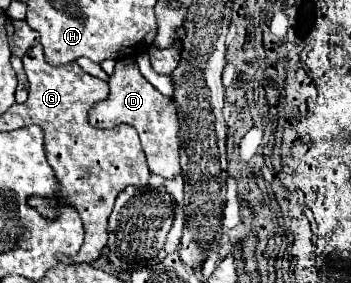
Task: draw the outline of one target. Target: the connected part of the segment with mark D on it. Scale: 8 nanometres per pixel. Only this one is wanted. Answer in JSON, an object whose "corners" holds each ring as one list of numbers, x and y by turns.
{"corners":[[119,59,115,63,115,71,109,77,109,99,103,103,93,105,89,111,89,123,93,127,115,127,115,125,131,125,137,129,141,137,141,145,147,157,149,171,155,175,161,175,165,179,175,179,181,173,179,165,179,117,177,117,177,105,173,105,173,99,163,97,141,77,135,63,129,59]]}

